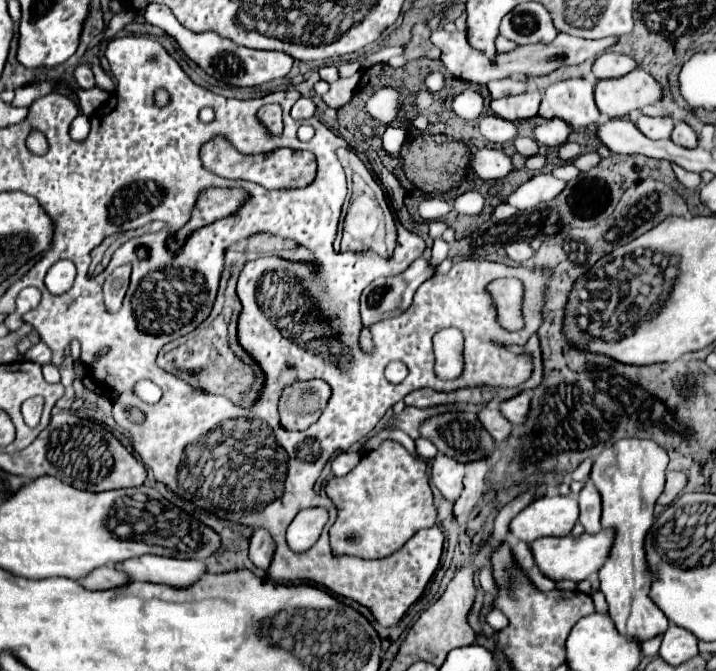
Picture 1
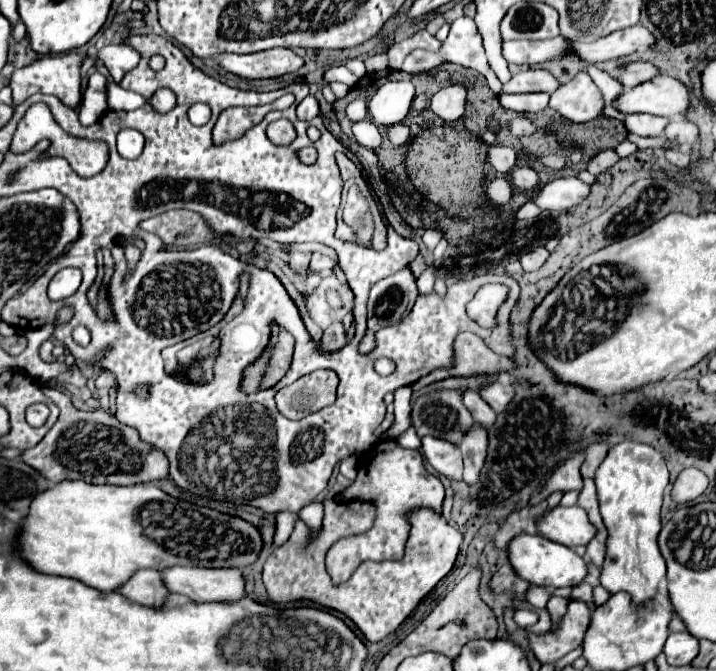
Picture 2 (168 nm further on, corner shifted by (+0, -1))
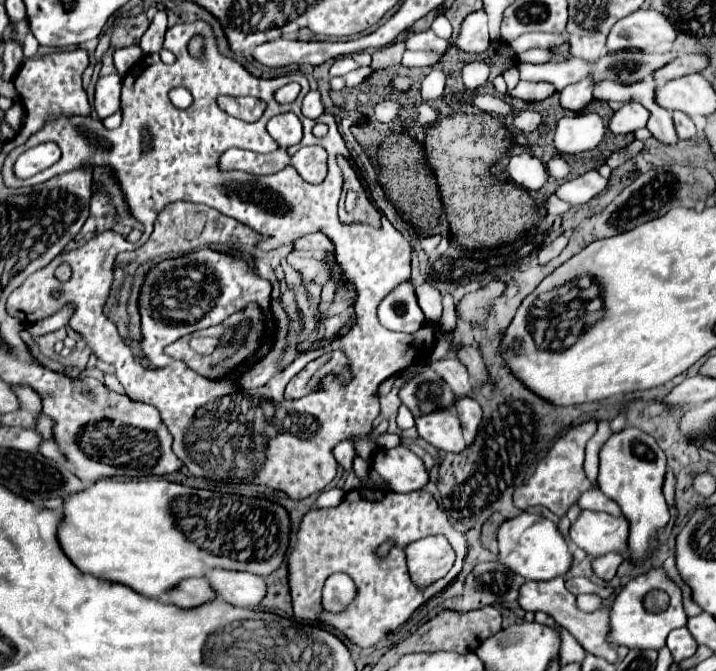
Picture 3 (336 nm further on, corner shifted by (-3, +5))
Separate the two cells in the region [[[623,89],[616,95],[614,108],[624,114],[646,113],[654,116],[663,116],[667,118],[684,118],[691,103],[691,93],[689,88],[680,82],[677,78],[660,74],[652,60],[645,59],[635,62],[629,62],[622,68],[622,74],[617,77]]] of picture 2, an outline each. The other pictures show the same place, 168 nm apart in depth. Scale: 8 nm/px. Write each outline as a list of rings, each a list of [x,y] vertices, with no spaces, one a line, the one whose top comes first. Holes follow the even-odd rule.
[[[642,59],[626,64],[622,68],[622,74],[617,79],[622,84],[623,89],[630,89],[637,84],[651,80],[658,73],[659,70],[656,69],[652,60],[648,59],[648,62],[645,62],[645,59]]]
[[[656,74],[634,88],[616,95],[614,108],[624,114],[646,113],[667,118],[684,118],[691,103],[689,88],[677,78]]]

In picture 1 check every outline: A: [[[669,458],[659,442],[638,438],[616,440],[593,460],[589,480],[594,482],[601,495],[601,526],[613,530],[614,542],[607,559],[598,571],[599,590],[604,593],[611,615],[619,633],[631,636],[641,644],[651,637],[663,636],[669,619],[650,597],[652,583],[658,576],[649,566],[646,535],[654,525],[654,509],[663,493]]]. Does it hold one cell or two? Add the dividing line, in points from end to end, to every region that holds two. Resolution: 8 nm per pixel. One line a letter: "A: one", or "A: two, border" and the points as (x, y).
A: one

